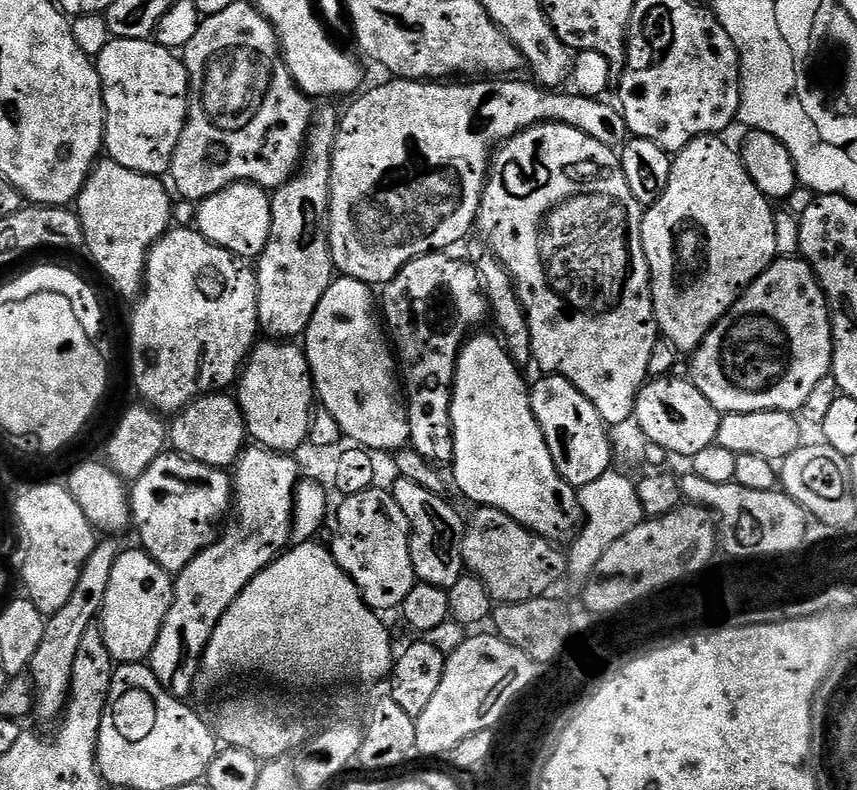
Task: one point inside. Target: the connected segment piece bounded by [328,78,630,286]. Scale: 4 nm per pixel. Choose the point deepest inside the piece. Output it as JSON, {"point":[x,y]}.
{"point":[411,158]}

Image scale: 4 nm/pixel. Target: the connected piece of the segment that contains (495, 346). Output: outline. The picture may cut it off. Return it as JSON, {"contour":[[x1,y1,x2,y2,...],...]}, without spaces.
{"contour":[[480,334,469,335,468,339,464,341,464,346,460,349,460,356,456,360,456,376,452,380,452,441,454,442,454,454,452,455,452,463,450,465,452,476,456,479,456,484,460,487,461,494,466,499,473,500,473,505,502,510,502,514,514,518,514,522,518,522,523,528,537,532,539,536,543,536,546,540,561,542,560,540,566,539,568,535,571,537,577,531,578,525,582,520,577,489,564,481,554,466,554,458,550,454,550,446,546,446,546,438,538,426,538,418,534,418,529,381,526,382,520,377,521,369,512,361,508,351,504,349,503,343,495,335,492,335,493,337,476,335]]}

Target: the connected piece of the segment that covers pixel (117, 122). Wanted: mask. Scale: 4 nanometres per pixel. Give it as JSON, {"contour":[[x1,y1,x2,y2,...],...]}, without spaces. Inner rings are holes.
{"contour":[[111,39,108,41,106,50,102,50,100,56,95,57,94,63,104,91,104,148,107,155,114,162,126,166,126,170,141,172,143,176,163,177,171,169,174,150,178,146,178,138,182,138,184,124,188,121,188,71,184,68,184,61,173,49,163,48,161,44,156,43,155,39,146,40,118,40]]}

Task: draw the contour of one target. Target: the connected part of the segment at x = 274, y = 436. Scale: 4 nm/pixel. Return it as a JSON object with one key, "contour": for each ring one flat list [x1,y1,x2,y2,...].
{"contour":[[269,339,264,343,268,344,260,342,253,347,238,377,234,396,244,415,247,435,251,439,253,436,259,447,296,454,300,447,305,447,314,407,314,381,308,353,296,342]]}

